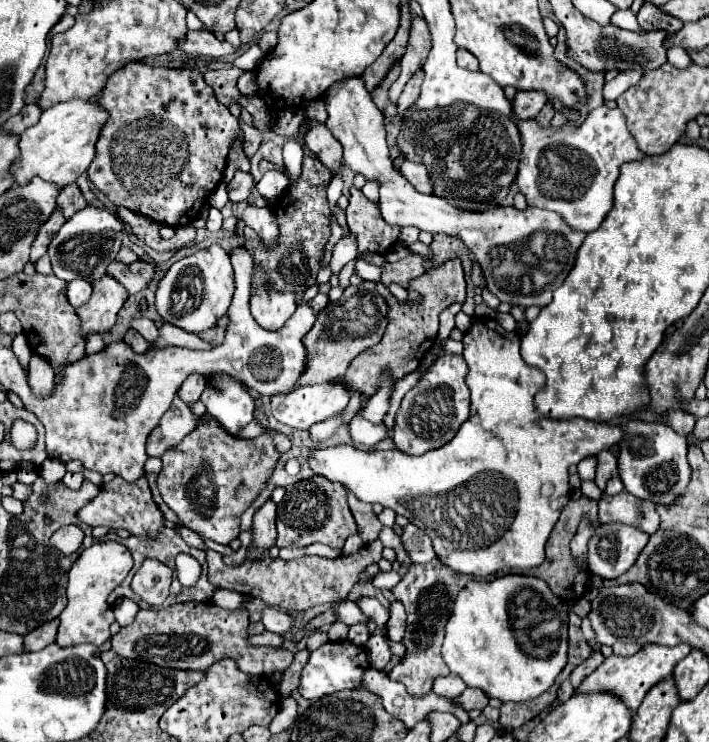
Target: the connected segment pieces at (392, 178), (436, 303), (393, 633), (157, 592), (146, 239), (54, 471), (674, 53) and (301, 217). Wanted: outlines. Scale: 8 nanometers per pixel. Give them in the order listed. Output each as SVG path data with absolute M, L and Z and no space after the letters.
M359 77L331 85L325 95L325 105L329 113L329 121L325 121L325 125L343 147L343 163L355 173L361 173L367 181L379 183L379 209L381 217L389 225L413 225L421 231L447 233L463 239L483 269L487 289L503 303L519 307L545 307L551 303L553 291L565 281L567 273L575 265L575 253L585 233L571 231L553 211L495 207L487 213L471 213L455 209L447 199L415 191L415 187L393 167L383 115L375 107Z
M449 259L447 263L413 279L411 285L407 287L409 307L401 307L395 297L387 297L387 289L383 289L383 285L377 285L377 289L389 305L389 325L385 329L381 343L367 349L367 353L361 353L359 357L355 357L355 361L351 361L345 373L347 381L365 395L377 393L379 379L383 373L389 371L393 373L395 381L399 381L407 373L417 369L425 353L435 345L437 329L439 329L439 313L453 303L465 301L465 279L463 279L463 267L459 259Z
M395 601L395 603L391 603L391 619L389 619L389 623L387 623L387 637L391 639L391 641L403 641L403 635L405 635L405 621L407 621L407 617L405 617L405 609L403 609L403 603L401 601Z
M148 558L135 573L131 587L151 607L159 607L169 595L172 573L172 569L165 564Z
M117 207L117 215L121 217L123 223L129 223L131 231L133 231L143 243L147 243L151 249L155 249L155 251L179 249L179 245L177 245L173 239L169 239L169 241L161 239L159 233L157 233L157 227L159 227L159 225L153 223L153 221L149 221L149 219L145 219L143 215L139 215L139 213L135 213L135 211L129 211L129 209L125 209L125 207Z
M45 459L43 465L39 467L39 477L41 477L45 483L61 481L63 475L65 475L65 465L59 463L57 459Z
M671 47L671 49L667 49L667 59L669 59L671 65L675 65L675 67L679 67L679 69L685 69L685 67L691 65L691 59L689 59L687 51L681 49L681 47Z
M315 157L303 159L301 181L287 187L283 197L275 203L275 215L279 223L279 241L275 247L265 247L263 241L257 243L257 233L245 227L245 249L253 255L267 273L271 273L271 285L279 291L295 293L299 299L305 289L315 285L315 275L319 271L319 259L323 257L323 247L329 239L329 205L327 205L327 185L331 181L331 173L315 161Z

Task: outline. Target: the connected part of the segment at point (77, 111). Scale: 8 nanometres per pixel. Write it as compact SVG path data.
M67 101L53 105L41 113L37 125L29 127L19 137L21 155L11 165L11 175L17 185L27 185L33 177L41 177L43 181L55 183L57 189L65 189L75 183L81 173L87 171L95 157L95 139L99 137L99 129L107 121L103 109L99 109L97 101Z

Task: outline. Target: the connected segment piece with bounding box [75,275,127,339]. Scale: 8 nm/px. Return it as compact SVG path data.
M107 275L93 283L93 293L83 307L77 307L75 313L81 321L79 335L87 339L91 333L105 333L115 325L117 313L123 307L127 293L117 281L111 281Z

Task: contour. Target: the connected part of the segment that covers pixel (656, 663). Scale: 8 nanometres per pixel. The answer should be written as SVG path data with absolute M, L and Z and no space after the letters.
M645 645L639 653L631 655L631 657L619 657L619 655L611 655L607 657L599 669L595 673L591 673L587 679L583 679L583 683L575 689L575 693L579 695L587 695L587 693L611 693L617 699L621 699L631 711L635 711L643 697L647 695L647 691L657 685L659 681L663 681L665 677L669 677L673 673L673 667L677 661L681 661L683 657L687 657L691 653L691 649L687 649L687 645L675 645L675 647L663 647L663 645Z

